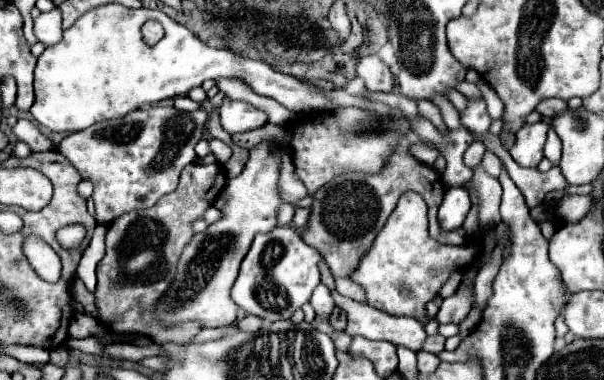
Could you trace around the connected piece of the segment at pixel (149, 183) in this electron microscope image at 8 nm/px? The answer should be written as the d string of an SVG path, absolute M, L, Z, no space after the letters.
M149 107L149 109L139 109L139 111L133 111L131 115L127 115L127 119L113 119L111 123L95 123L95 125L91 125L91 127L83 129L83 131L75 131L75 133L67 135L67 137L59 143L57 151L69 159L69 163L71 163L71 165L73 165L73 167L81 173L81 177L83 177L83 179L91 179L91 181L93 181L93 185L95 185L95 189L93 189L95 219L97 219L97 223L99 223L99 225L107 225L107 223L111 223L111 219L115 219L115 217L119 217L119 215L123 215L123 213L127 213L127 211L147 209L147 207L155 205L159 197L163 197L163 195L171 193L171 191L177 187L181 169L183 169L185 165L189 165L189 163L195 159L195 151L193 151L193 149L195 149L197 141L203 137L205 125L207 125L207 113L205 113L203 109L197 109L197 111L193 111L193 113L179 113L175 107Z

